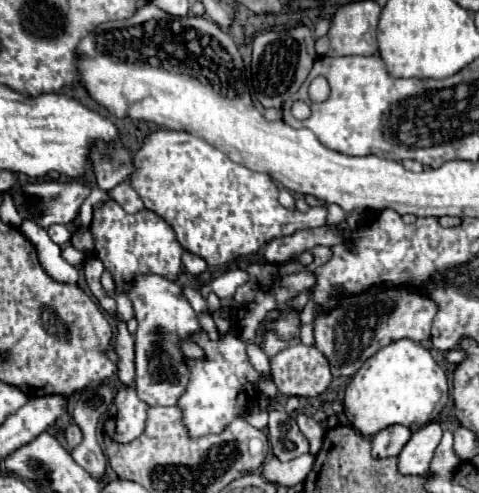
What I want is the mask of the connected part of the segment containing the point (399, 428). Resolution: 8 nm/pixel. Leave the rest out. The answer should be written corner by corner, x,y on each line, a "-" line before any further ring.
391,425
383,431
379,431
371,443
373,443
373,457
375,459
385,459
385,457
393,457
399,455
401,449
405,447
405,443
409,441
411,431
403,425

